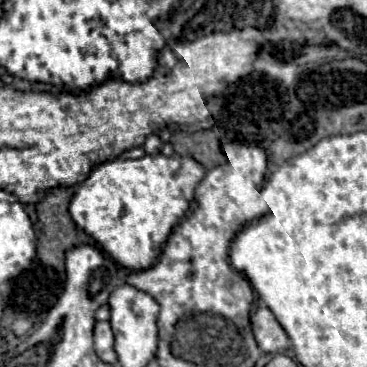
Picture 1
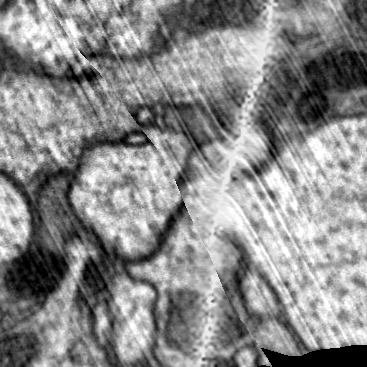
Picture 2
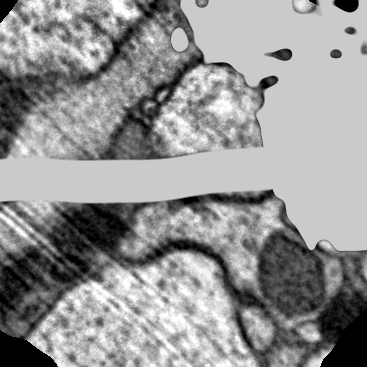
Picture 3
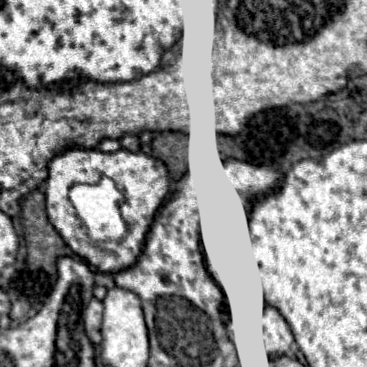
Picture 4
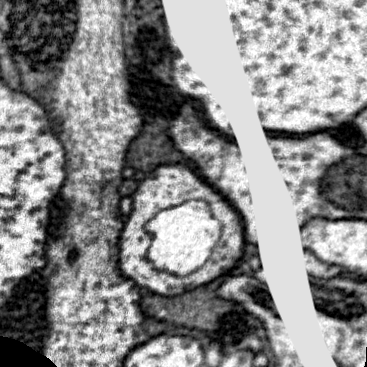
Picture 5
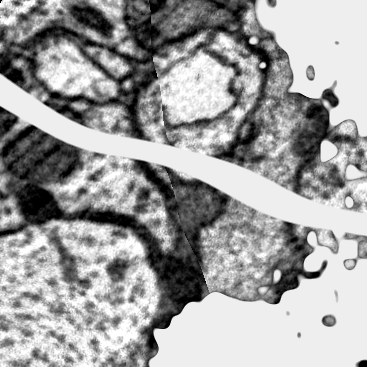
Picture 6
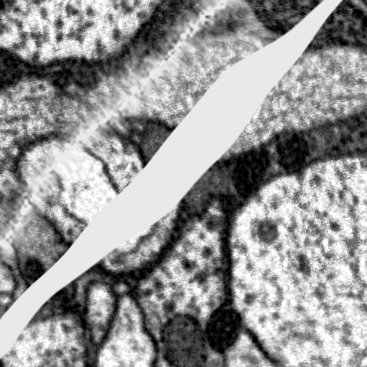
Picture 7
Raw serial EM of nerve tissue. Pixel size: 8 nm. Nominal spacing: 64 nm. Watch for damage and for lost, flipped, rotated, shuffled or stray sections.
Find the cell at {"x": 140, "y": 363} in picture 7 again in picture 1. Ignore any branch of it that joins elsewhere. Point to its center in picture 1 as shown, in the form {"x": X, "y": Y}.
{"x": 134, "y": 314}

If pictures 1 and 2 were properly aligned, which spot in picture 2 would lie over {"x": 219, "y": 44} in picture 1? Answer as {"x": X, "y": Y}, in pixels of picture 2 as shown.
{"x": 228, "y": 37}

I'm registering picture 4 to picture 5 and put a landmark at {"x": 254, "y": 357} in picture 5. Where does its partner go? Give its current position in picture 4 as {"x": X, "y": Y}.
{"x": 12, "y": 314}

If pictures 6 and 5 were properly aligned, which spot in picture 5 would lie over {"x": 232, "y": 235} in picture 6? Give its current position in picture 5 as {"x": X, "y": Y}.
{"x": 110, "y": 131}

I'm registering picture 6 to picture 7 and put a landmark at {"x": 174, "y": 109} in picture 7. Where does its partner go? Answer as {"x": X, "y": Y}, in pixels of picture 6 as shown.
{"x": 217, "y": 233}

